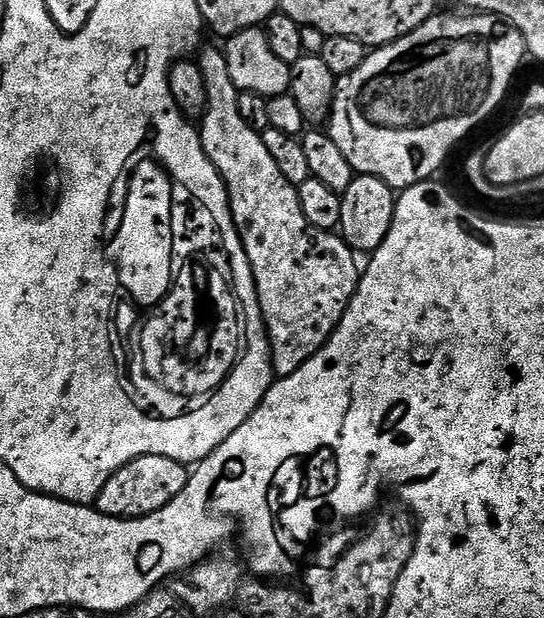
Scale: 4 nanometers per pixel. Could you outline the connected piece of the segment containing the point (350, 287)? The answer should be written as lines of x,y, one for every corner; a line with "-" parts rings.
203,46
197,52
196,62
200,73
204,73
204,89
208,93
208,101
206,102
206,111
202,114
200,120
200,138
202,141
202,154
208,157
208,161
212,161
212,165
216,165
216,169
222,174
222,180
226,186
226,192
230,198
230,212
234,218
234,224
238,230
240,241
244,245
244,253
248,253
248,265
252,265
252,277
256,281
256,293
260,301
260,309
264,317
264,325
268,333
268,341
270,342
270,357
274,366
275,376
281,377
296,373
296,369
300,369
300,365
304,365
309,359
316,354
324,344
326,344
331,335
337,331
340,321
344,317
344,313
350,304
350,298
356,293
358,288
358,280
360,278
360,263
356,260
355,252
350,250
350,246
342,238
341,234
333,231
321,231
316,229
308,221
308,217
304,217
304,209
300,209
300,197
298,196
298,188
292,186
284,177
284,173
280,173
280,168
276,165
276,161
272,161
272,156
268,154
268,148
264,146
261,134
253,131
244,121
244,117
240,117
240,101
238,100
239,91
232,81
232,73
228,73
228,61
226,60
226,52
221,46
206,47

